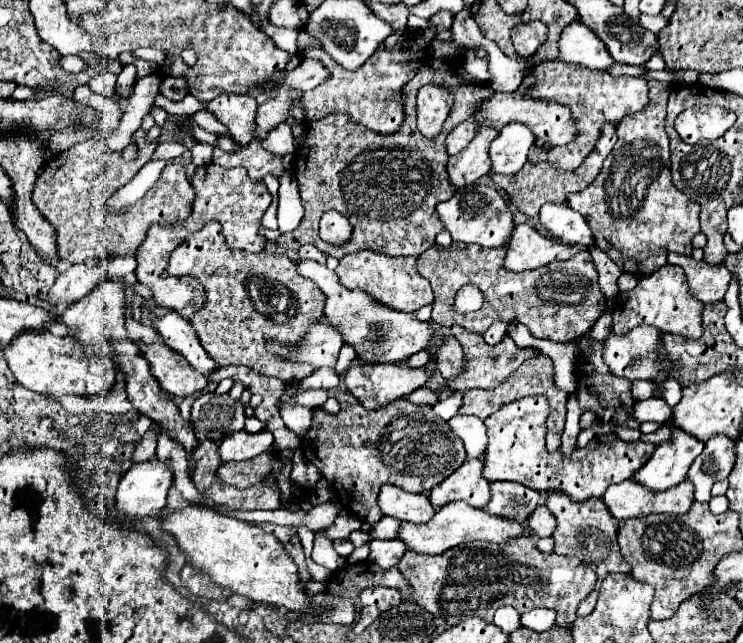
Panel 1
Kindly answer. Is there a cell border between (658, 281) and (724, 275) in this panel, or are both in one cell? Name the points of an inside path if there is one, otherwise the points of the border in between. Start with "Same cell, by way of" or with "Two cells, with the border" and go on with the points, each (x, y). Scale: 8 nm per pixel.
Two cells, with the border (667, 263), (680, 266), (684, 270), (691, 296), (704, 305)

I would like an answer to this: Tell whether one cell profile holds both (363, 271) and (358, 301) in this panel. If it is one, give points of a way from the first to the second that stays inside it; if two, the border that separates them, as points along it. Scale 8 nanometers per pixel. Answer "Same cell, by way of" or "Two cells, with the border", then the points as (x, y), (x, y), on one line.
Two cells, with the border (335, 271), (339, 277), (339, 282), (347, 290), (362, 290), (371, 298), (374, 298), (376, 303), (386, 306), (386, 309), (411, 313)

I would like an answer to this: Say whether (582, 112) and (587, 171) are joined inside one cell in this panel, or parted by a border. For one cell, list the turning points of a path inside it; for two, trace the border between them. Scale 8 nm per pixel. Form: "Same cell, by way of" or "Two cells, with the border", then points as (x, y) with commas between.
Two cells, with the border (528, 161), (530, 163), (548, 162), (561, 172), (576, 170), (596, 146), (602, 127), (606, 123), (616, 125)

